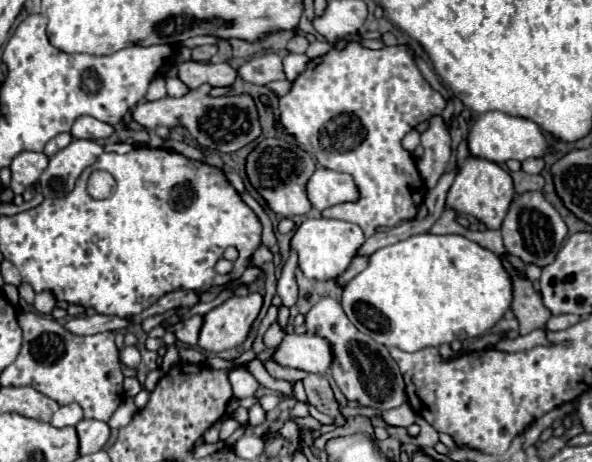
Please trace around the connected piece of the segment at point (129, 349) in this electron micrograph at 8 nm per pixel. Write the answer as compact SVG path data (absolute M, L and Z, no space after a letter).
M126 346L122 352L120 352L120 360L128 366L128 368L138 368L140 364L140 352L136 350L136 346Z

